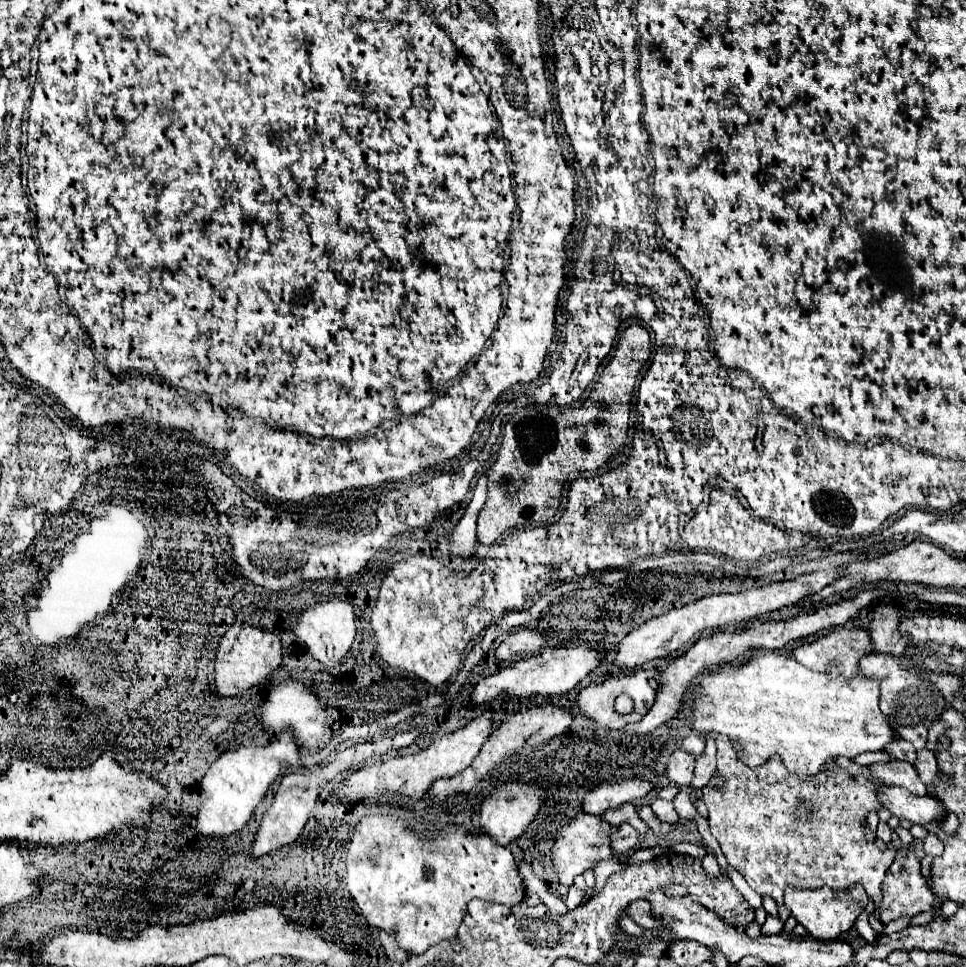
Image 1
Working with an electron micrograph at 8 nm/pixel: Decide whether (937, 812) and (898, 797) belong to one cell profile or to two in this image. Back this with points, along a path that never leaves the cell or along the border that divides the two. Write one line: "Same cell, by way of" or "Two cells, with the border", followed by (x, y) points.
Same cell, by way of (918, 809)

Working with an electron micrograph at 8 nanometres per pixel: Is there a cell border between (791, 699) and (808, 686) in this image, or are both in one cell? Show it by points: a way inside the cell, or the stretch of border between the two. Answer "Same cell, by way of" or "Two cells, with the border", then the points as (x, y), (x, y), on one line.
Same cell, by way of (800, 695)

